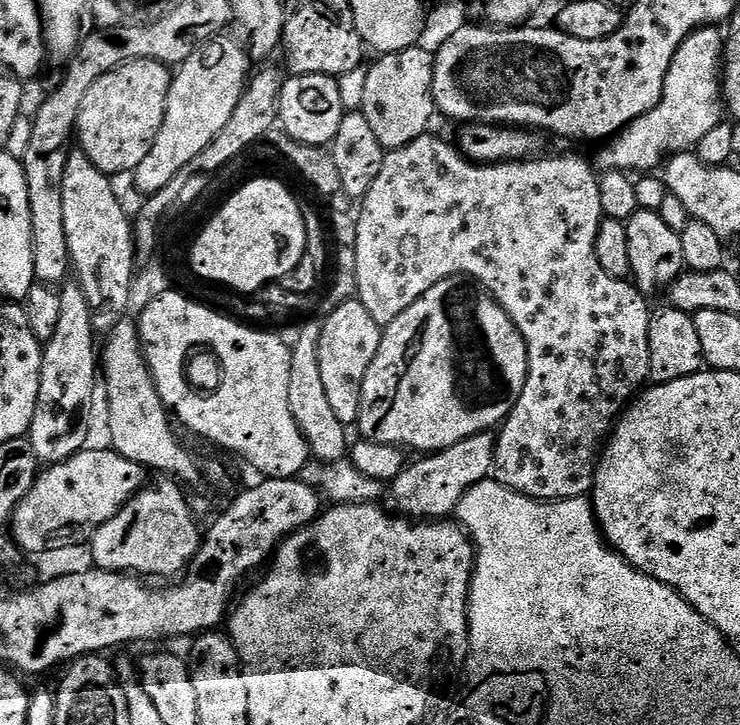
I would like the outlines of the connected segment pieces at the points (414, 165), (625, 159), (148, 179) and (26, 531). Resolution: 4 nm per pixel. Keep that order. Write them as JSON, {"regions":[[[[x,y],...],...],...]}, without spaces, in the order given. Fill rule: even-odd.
{"regions":[[[[432,135],[419,136],[406,146],[385,151],[382,170],[378,170],[378,178],[374,178],[374,186],[370,186],[370,190],[359,205],[360,214],[355,217],[357,240],[354,245],[356,296],[362,302],[362,306],[366,306],[370,318],[386,326],[394,322],[394,318],[398,318],[402,310],[414,306],[414,302],[418,302],[418,298],[422,298],[426,290],[430,290],[435,284],[451,276],[465,277],[492,295],[504,307],[514,326],[518,326],[528,351],[528,377],[526,386],[522,390],[522,398],[518,398],[514,410],[504,421],[496,436],[494,478],[499,484],[505,484],[513,492],[521,492],[531,500],[547,502],[569,500],[575,496],[587,497],[596,482],[598,457],[624,409],[645,387],[650,370],[650,304],[644,301],[647,300],[645,293],[641,292],[635,283],[610,278],[610,274],[606,274],[606,270],[598,266],[598,254],[594,250],[594,242],[598,238],[598,226],[601,220],[605,219],[605,214],[602,210],[602,197],[598,194],[600,182],[597,169],[595,167],[592,169],[580,156],[552,156],[549,160],[529,158],[502,164],[477,164],[469,160],[455,143],[447,144],[446,141]]],[[[714,26],[691,32],[668,71],[664,93],[654,110],[640,116],[603,145],[599,167],[629,174],[648,174],[680,152],[691,152],[724,118],[723,33]]],[[[217,34],[198,50],[194,50],[194,54],[190,54],[190,58],[186,58],[186,62],[175,69],[172,85],[168,91],[162,130],[158,130],[158,138],[154,138],[150,154],[146,154],[142,162],[138,162],[134,173],[138,191],[144,192],[143,194],[161,192],[187,164],[194,162],[194,158],[202,154],[202,150],[206,150],[206,146],[210,146],[210,142],[214,142],[214,138],[218,138],[222,126],[230,122],[230,114],[234,114],[238,102],[244,97],[244,89],[248,87],[250,79],[248,64],[250,65],[248,49],[235,35]]],[[[85,446],[78,454],[74,454],[66,462],[58,462],[45,467],[37,475],[30,494],[22,500],[12,515],[10,535],[25,553],[37,554],[40,552],[61,549],[64,546],[78,546],[85,543],[92,533],[102,527],[130,498],[145,487],[146,470],[138,462],[130,462],[130,458],[122,458],[122,454],[112,451],[111,447],[92,448]]]]}

